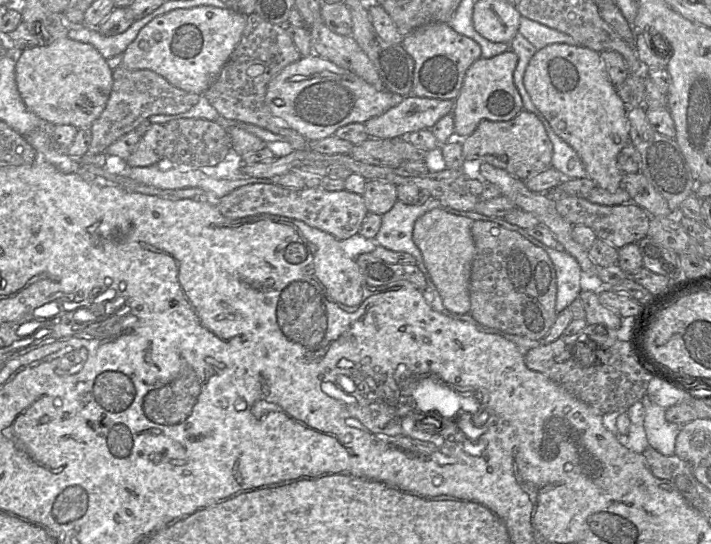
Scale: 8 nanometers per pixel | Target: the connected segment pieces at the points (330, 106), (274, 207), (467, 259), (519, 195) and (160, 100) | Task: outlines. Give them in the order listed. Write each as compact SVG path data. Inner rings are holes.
M315 54L302 56L284 67L269 82L265 103L273 116L307 141L332 136L342 126L365 123L398 103L398 97L378 90L354 73Z
M249 184L237 188L216 203L220 213L230 219L243 219L250 216L270 214L304 222L310 227L334 236L343 241L357 234L369 213L363 197L356 193L326 191L320 186L306 189L290 189L278 184Z
M442 207L421 215L414 224L412 239L421 252L424 265L444 307L455 314L470 313L470 271L475 254L471 234L474 220L446 212Z
M481 163L478 170L485 182L490 182L500 189L501 195L509 198L514 205L526 212L533 214L540 224L546 226L553 234L555 239L559 242L562 249L571 254L578 262L581 270L587 274L597 274L597 266L588 254L588 250L583 248L580 244L574 241L572 237L573 225L566 221L557 211L555 202L547 197L545 193L534 193L530 191L523 180L511 175L501 168L494 167L487 163Z
M149 69L113 70L113 84L106 107L91 124L92 139L86 155L97 155L123 135L129 133L153 115L173 115L187 112L199 101L200 95L186 92L170 84L164 77Z

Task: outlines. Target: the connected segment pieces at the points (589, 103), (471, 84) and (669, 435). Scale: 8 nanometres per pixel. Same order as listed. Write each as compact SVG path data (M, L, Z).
M549 44L532 56L526 67L523 82L532 103L546 118L553 131L576 151L587 177L609 192L620 188L624 173L619 169L617 156L630 142L628 108L609 79L600 52L580 45Z
M505 51L491 58L479 58L467 69L452 111L454 134L458 139L469 136L482 120L508 121L522 109L521 96L514 84L513 73L518 56L513 51Z
M647 395L641 402L645 408L644 429L649 446L664 456L675 454L675 443L680 427L666 420L666 409L655 404Z

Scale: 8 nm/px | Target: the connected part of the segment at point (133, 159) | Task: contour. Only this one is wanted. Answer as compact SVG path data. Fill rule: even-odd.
M151 124L126 160L129 167L148 167L164 159L164 126Z

